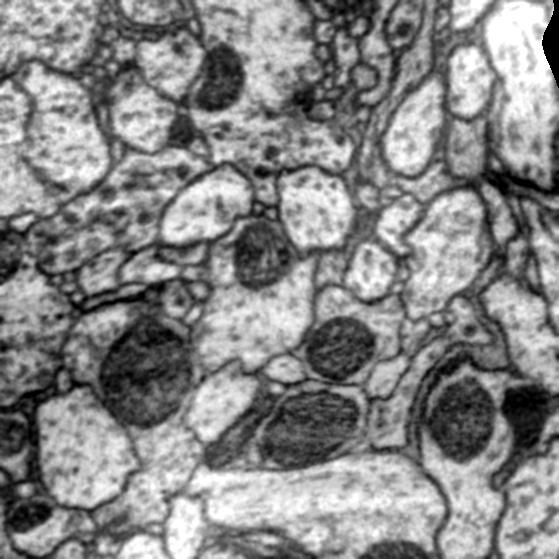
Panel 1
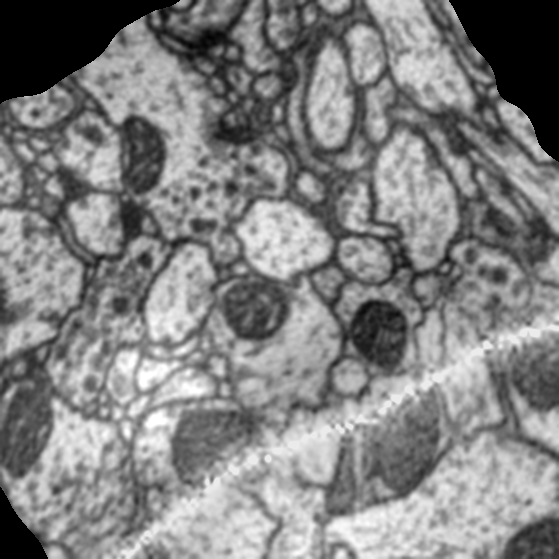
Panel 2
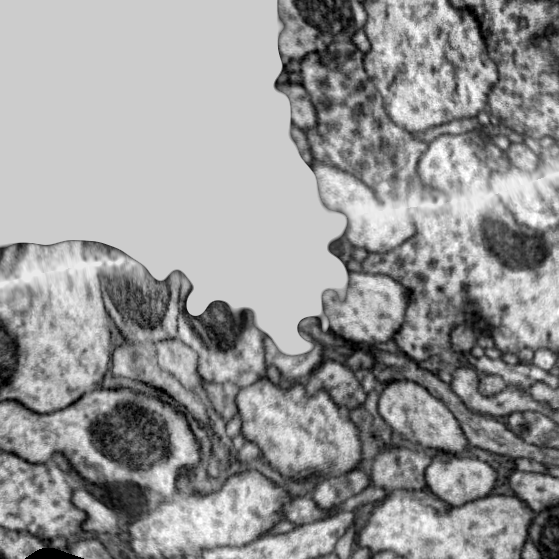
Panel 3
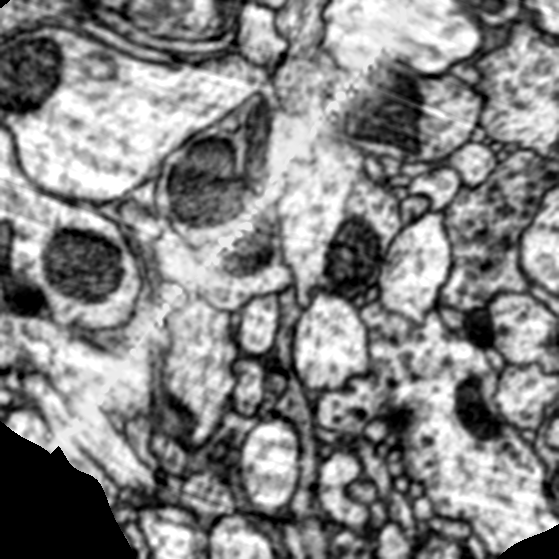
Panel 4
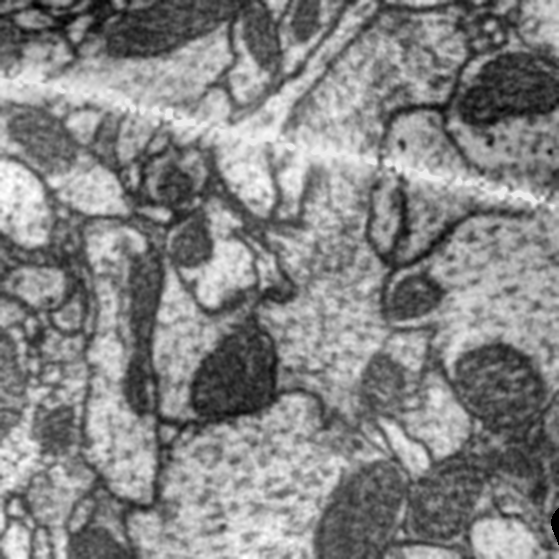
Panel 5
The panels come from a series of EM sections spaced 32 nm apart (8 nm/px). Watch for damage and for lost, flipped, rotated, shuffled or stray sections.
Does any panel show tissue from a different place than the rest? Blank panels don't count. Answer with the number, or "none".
5

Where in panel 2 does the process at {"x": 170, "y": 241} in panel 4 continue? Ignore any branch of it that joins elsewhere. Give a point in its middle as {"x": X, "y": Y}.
{"x": 429, "y": 339}

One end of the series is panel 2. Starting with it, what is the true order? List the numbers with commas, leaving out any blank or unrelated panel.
2, 1, 3, 4

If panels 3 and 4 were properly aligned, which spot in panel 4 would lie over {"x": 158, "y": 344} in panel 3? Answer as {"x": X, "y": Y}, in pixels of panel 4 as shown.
{"x": 171, "y": 233}

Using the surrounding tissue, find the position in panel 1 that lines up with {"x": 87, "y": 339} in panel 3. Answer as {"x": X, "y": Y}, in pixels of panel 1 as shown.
{"x": 368, "y": 473}

